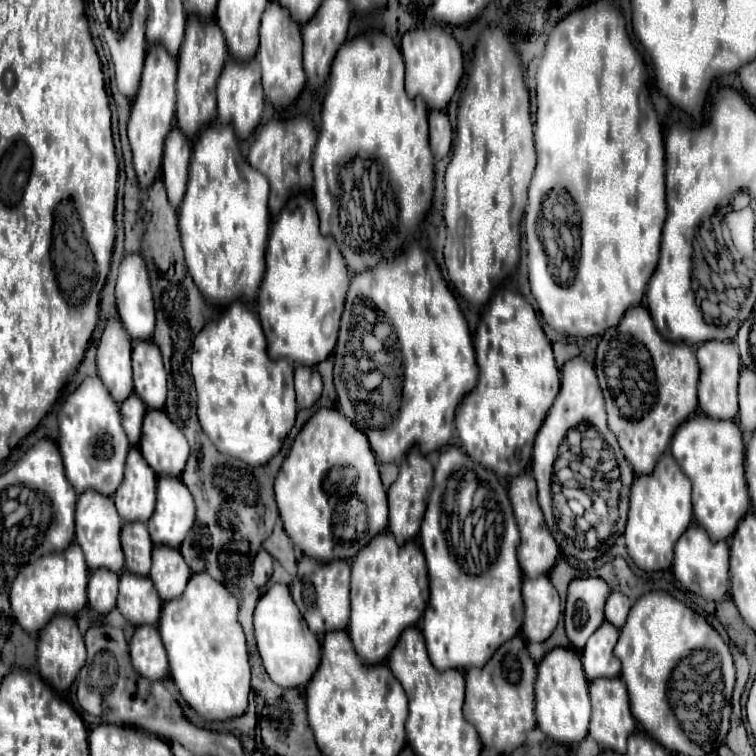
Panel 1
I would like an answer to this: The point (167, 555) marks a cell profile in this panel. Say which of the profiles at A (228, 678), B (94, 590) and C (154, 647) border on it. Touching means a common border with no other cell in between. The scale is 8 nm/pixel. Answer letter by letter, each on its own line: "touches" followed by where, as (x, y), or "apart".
A: touches (182, 592)
B: apart
C: apart

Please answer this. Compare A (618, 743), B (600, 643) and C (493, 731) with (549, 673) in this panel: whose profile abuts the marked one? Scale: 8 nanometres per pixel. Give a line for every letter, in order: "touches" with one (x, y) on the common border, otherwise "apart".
A: touches (590, 709)
B: touches (583, 668)
C: touches (534, 697)

